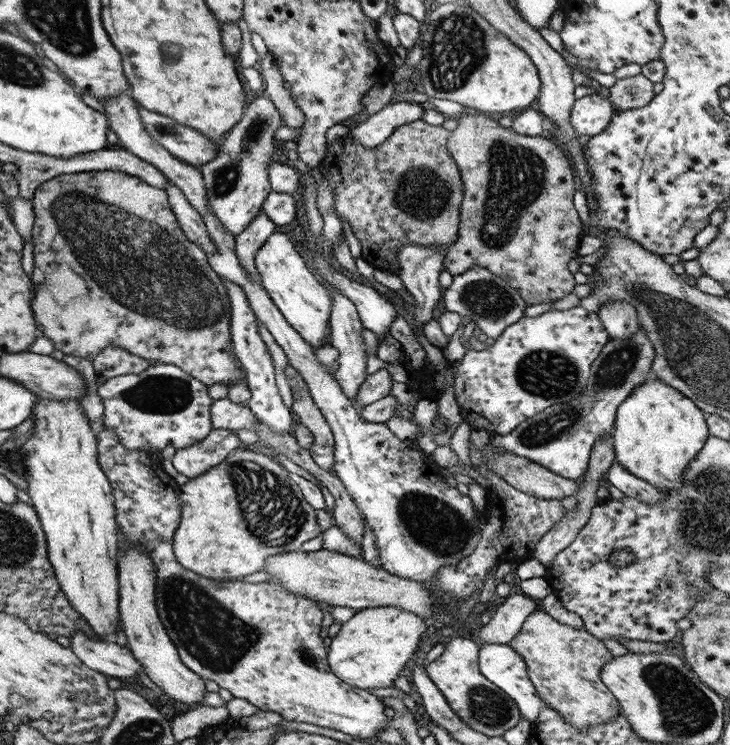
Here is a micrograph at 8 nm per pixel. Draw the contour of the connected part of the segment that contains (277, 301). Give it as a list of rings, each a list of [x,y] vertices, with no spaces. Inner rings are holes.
[[[273,231],[255,252],[254,265],[260,285],[287,324],[315,351],[324,346],[324,336],[330,315],[331,299],[325,286],[319,284],[299,253],[299,245],[291,235]]]

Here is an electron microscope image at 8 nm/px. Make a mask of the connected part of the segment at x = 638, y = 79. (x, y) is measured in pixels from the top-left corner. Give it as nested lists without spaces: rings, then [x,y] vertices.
[[[641,74],[616,80],[615,84],[608,89],[609,102],[614,108],[625,109],[641,108],[646,105],[654,95],[653,83],[647,82]]]

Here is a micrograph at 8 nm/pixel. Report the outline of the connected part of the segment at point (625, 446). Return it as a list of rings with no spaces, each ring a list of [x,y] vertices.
[[[657,379],[645,380],[635,387],[629,396],[616,410],[614,426],[612,428],[613,454],[615,462],[627,469],[627,473],[649,486],[653,486],[661,493],[667,490],[681,488],[681,476],[685,467],[697,456],[703,448],[703,442],[709,437],[708,428],[704,422],[705,414],[686,396],[683,396],[675,388]]]

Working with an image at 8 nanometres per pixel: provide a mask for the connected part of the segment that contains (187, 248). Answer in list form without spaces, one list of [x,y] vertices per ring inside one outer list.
[[[102,170],[67,173],[54,176],[51,180],[39,184],[32,194],[31,207],[34,214],[34,223],[30,234],[33,241],[34,269],[30,280],[34,286],[34,298],[30,300],[30,305],[38,335],[51,340],[54,348],[63,354],[79,356],[79,358],[85,358],[89,361],[92,361],[102,348],[112,344],[145,360],[156,360],[158,363],[175,365],[208,387],[217,384],[217,382],[223,384],[240,382],[240,378],[243,377],[243,369],[236,365],[235,356],[231,351],[230,302],[226,288],[208,265],[207,254],[204,250],[187,240],[187,236],[179,228],[176,218],[171,213],[171,207],[167,203],[167,195],[163,189],[155,188],[139,180],[136,176],[129,176],[124,172]]]

